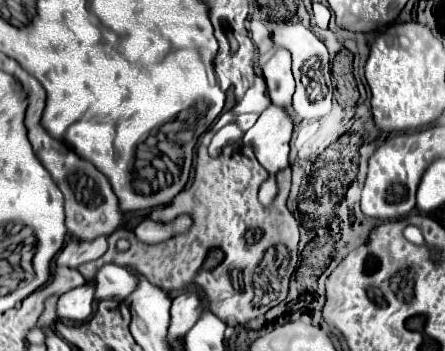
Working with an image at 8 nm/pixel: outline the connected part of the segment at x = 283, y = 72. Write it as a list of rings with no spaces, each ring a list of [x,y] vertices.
[[[279,48],[271,60],[263,66],[263,78],[267,82],[267,90],[271,96],[271,102],[289,108],[295,92],[295,80],[291,74],[291,54],[283,48]]]

